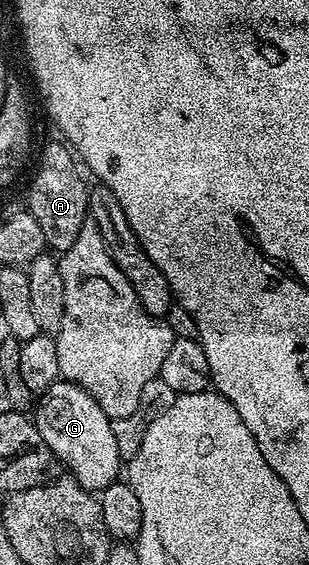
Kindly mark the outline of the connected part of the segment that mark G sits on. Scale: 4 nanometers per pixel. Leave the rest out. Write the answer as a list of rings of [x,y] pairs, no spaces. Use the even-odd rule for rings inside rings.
[[[57,379],[45,393],[39,394],[35,409],[38,435],[46,439],[46,447],[50,447],[53,458],[68,468],[65,470],[83,489],[105,489],[121,476],[122,458],[114,440],[112,418],[98,407],[98,403],[94,403],[94,399],[90,399],[90,395],[86,395],[86,391],[82,391],[82,387]]]

